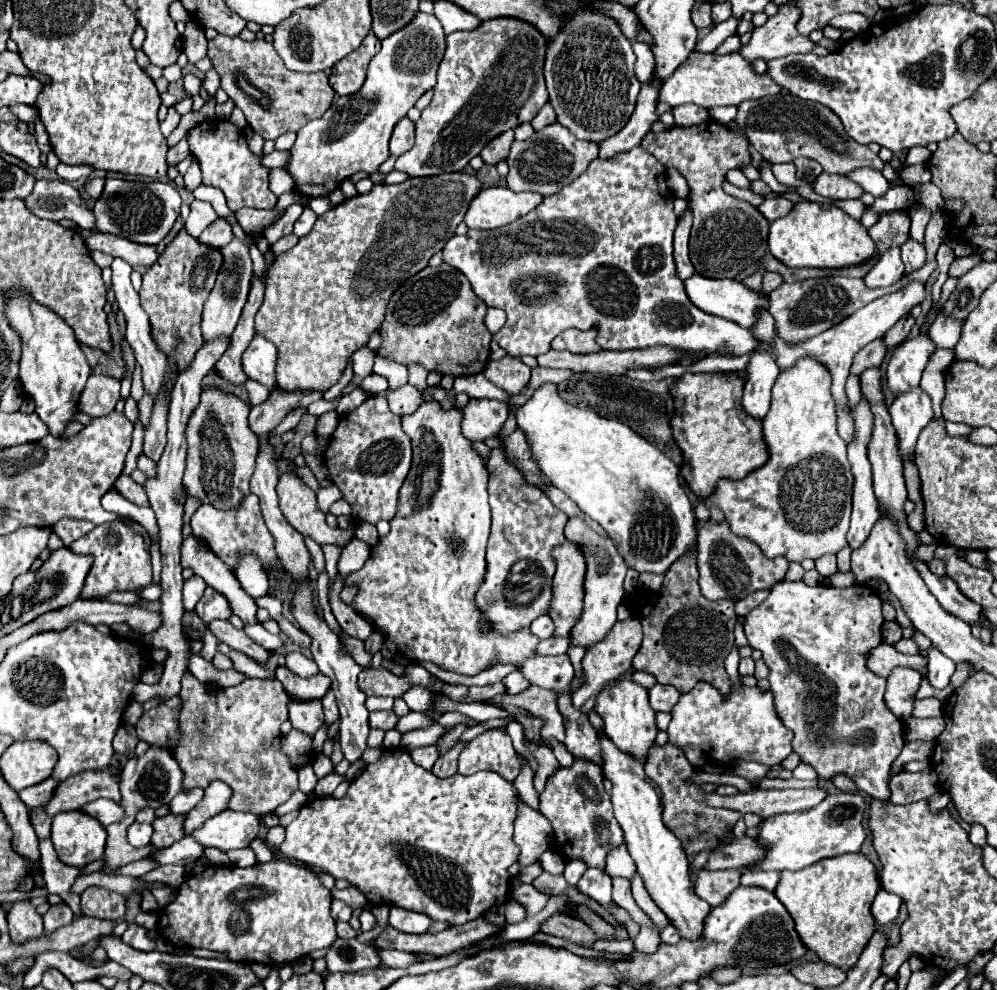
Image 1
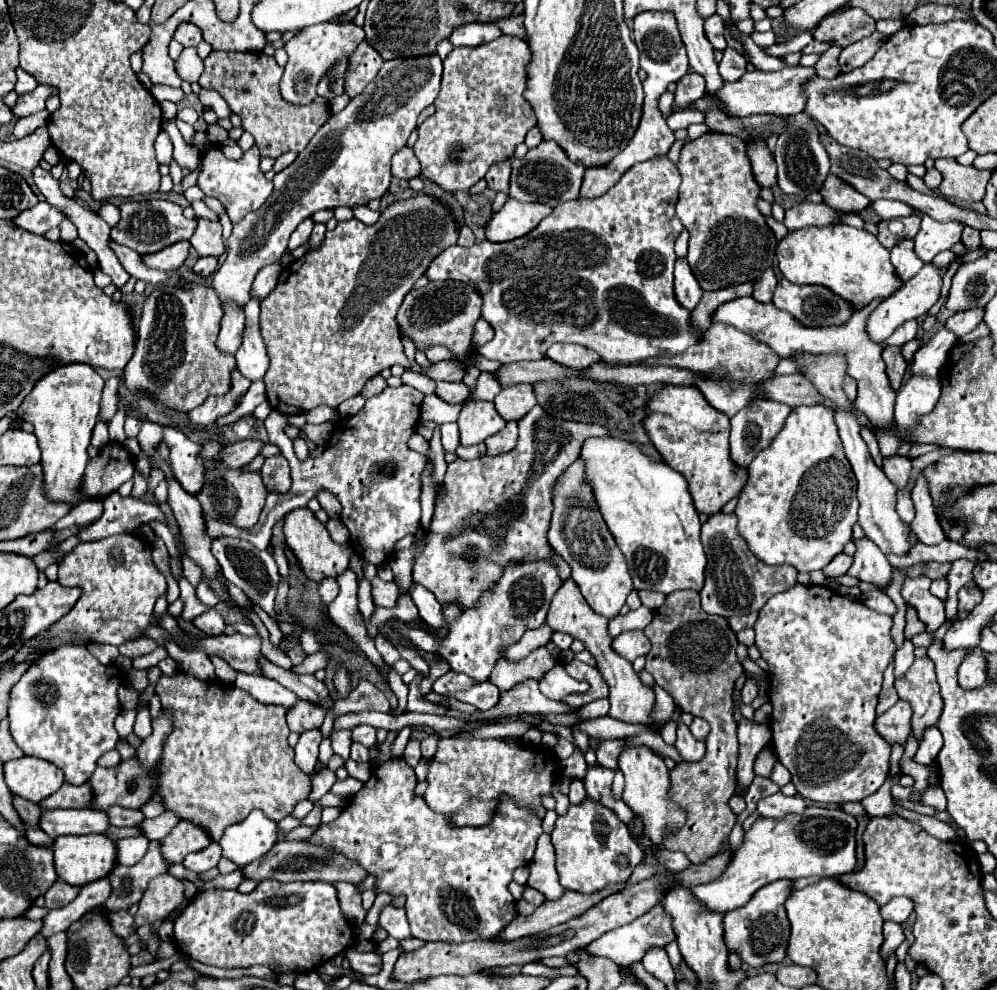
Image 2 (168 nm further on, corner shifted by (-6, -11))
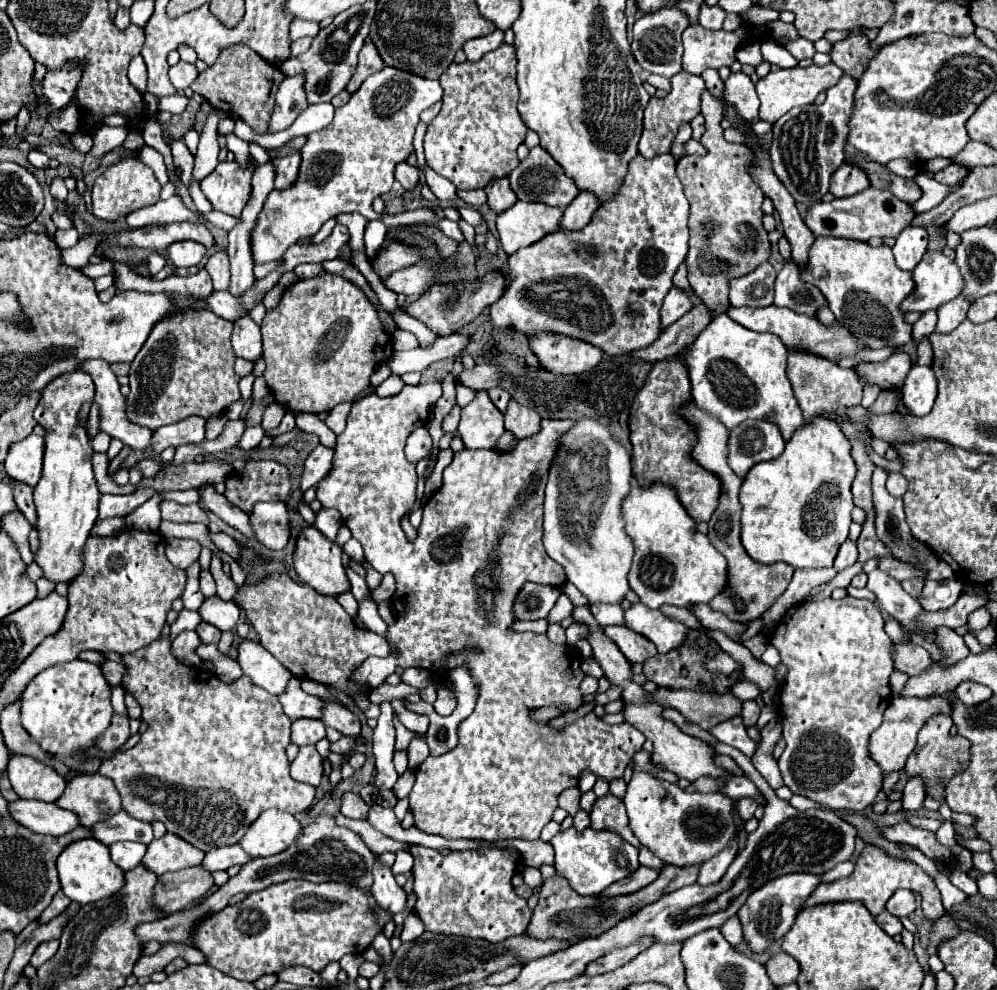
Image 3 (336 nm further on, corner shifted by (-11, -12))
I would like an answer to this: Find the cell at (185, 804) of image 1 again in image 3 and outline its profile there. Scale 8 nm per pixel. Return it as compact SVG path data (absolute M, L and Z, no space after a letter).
M118 812L116 816L112 816L112 820L104 820L104 824L96 824L92 832L94 838L106 846L122 840L138 840L144 844L150 844L154 840L152 824L132 818L126 812Z

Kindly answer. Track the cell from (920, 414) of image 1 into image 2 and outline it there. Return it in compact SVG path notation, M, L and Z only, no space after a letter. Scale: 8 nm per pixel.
M911 375L909 381L899 389L895 401L895 421L903 429L917 425L917 417L931 411L941 395L939 379L927 379Z

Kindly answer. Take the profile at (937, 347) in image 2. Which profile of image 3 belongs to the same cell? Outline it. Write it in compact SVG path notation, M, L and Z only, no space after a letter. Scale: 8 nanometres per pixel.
M958 296L956 300L950 300L948 304L944 304L944 308L938 308L936 332L948 334L948 332L956 330L958 324L966 318L968 308L970 308L970 302L968 300L962 300L962 296Z

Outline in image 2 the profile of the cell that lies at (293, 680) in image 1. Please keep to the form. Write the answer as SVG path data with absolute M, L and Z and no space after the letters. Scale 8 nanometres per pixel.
M297 701L297 705L287 711L287 725L291 731L299 735L311 729L319 729L323 719L325 719L325 711L313 703Z

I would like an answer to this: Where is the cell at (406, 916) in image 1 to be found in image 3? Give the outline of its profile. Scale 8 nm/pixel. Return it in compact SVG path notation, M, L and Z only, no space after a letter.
M376 858L376 868L374 868L374 884L372 884L372 896L378 904L378 908L388 910L390 914L398 914L406 910L406 894L404 890L396 884L390 868L380 866Z

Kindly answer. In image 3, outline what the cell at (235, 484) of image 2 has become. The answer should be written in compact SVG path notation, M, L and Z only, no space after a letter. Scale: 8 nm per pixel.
M258 502L250 512L256 538L270 550L282 550L288 542L288 512L284 502Z

